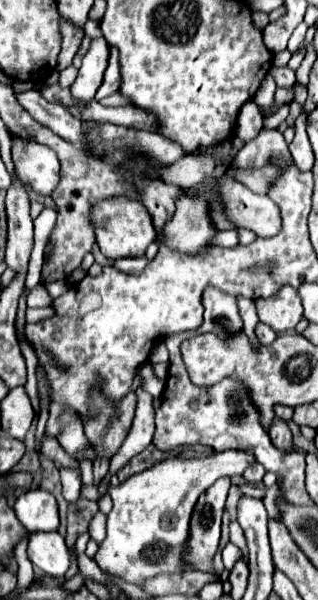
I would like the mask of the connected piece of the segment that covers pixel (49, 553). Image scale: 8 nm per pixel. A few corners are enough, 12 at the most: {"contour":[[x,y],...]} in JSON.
{"contour":[[56,531],[30,535],[28,559],[64,577],[70,551]]}

